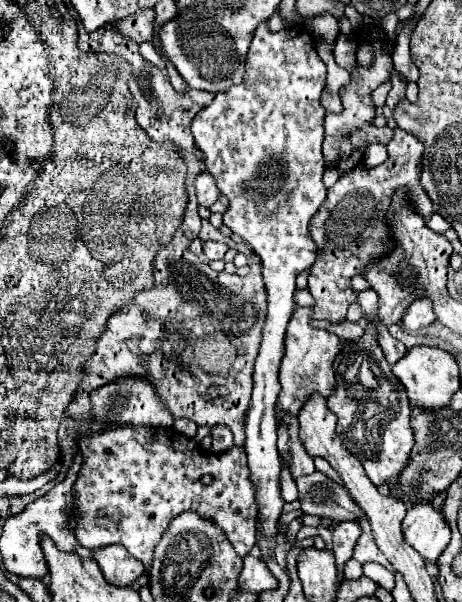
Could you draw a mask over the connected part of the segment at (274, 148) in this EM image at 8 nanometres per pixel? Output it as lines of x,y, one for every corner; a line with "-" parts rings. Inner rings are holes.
262,22
250,44
250,52
246,56
246,74
240,86
232,86
224,94
216,94
210,106
202,108
192,122
194,140
204,154
206,170
216,178
218,188
230,200
230,208
222,214
224,224
232,228
234,234
242,236
254,252
262,260
264,284
268,290
268,318
264,324
260,354
254,364
254,392
252,406
246,418
246,456
250,468
250,480
256,488
256,504
258,518
256,524
260,528
258,546
262,558
274,556
276,550
276,534
278,520
282,516
284,500
280,496
280,470
282,462
276,450
276,396
280,392
278,384
278,368
284,354
284,332
286,324
296,308
294,290
296,276
310,268
316,260
316,242
310,236
310,220
320,210
326,200
326,186
322,182
324,174
324,156
322,156
322,140
324,140
324,116
326,110
320,104
320,90
326,84
326,64
320,60
316,48
312,46
314,38
304,26
294,26
290,30
270,32
268,24

